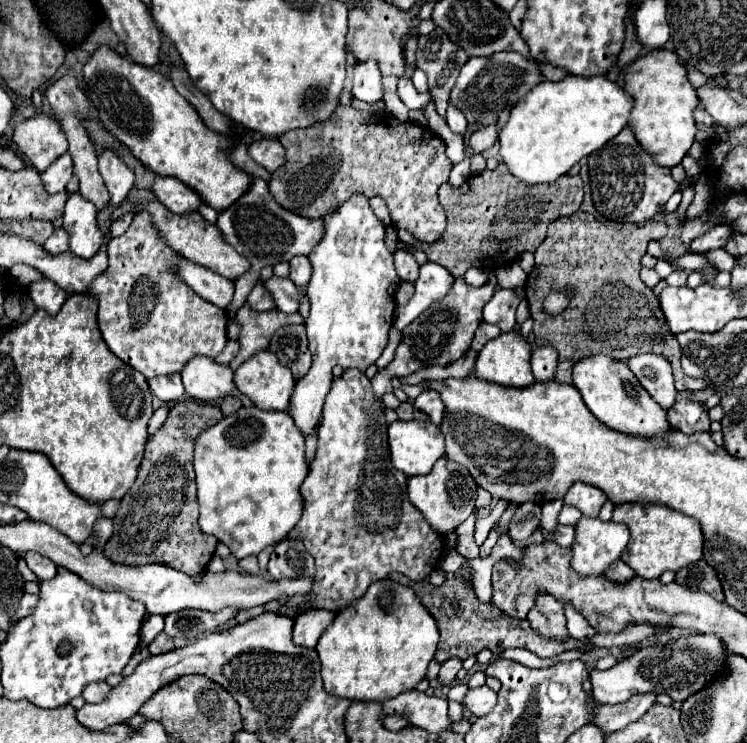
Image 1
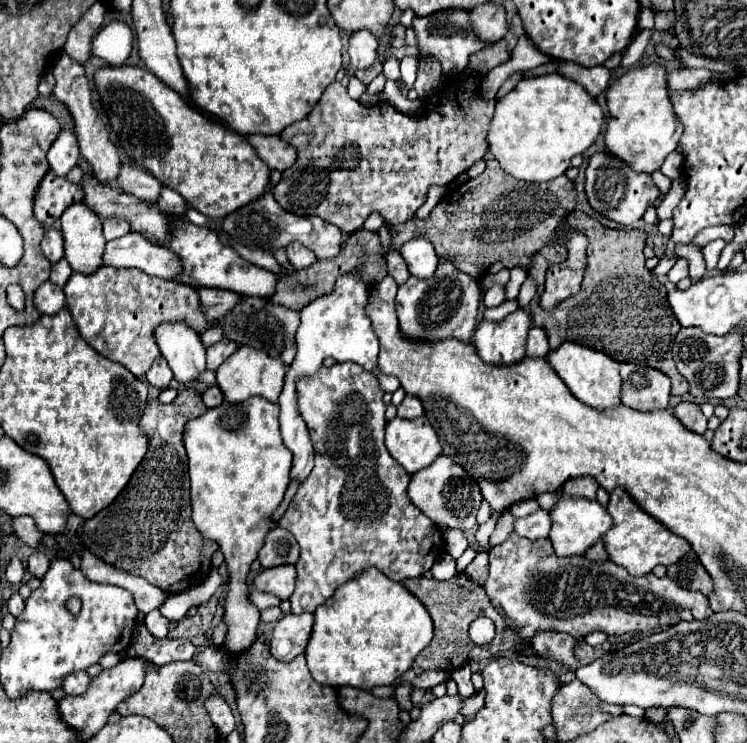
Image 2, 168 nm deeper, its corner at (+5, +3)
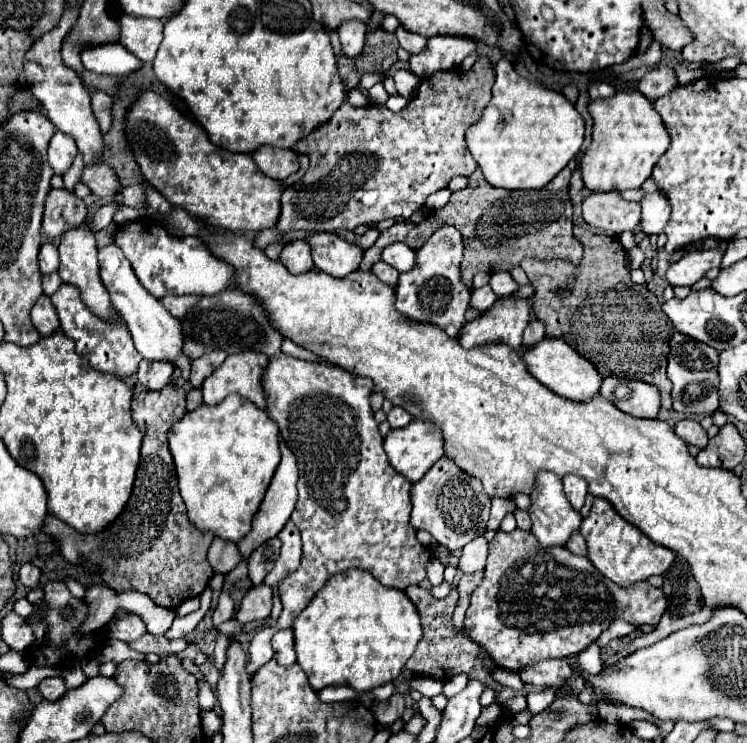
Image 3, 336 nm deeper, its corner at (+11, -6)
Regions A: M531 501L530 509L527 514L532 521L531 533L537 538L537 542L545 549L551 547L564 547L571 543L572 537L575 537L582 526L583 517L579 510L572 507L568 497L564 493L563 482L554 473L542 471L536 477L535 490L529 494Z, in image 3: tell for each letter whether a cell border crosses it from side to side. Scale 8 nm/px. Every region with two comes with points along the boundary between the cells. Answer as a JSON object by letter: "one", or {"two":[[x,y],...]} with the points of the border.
{"A":"one"}

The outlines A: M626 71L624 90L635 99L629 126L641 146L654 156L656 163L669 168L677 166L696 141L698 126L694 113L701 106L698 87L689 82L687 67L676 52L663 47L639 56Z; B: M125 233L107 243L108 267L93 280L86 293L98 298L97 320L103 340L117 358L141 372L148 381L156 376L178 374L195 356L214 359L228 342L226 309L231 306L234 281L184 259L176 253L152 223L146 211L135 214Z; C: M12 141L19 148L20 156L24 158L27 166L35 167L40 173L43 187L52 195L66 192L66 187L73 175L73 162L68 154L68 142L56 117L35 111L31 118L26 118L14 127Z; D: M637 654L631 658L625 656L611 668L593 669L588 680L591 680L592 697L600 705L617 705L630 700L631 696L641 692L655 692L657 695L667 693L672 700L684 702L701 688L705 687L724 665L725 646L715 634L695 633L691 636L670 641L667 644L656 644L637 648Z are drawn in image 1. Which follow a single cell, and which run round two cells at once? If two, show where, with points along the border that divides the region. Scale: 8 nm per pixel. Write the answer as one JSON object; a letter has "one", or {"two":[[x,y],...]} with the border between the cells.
{"A":"one","B":{"two":[[184,259],[177,265],[175,271],[179,278],[198,295],[225,309]]},"C":{"two":[[67,153],[57,157],[40,173]]},"D":"one"}

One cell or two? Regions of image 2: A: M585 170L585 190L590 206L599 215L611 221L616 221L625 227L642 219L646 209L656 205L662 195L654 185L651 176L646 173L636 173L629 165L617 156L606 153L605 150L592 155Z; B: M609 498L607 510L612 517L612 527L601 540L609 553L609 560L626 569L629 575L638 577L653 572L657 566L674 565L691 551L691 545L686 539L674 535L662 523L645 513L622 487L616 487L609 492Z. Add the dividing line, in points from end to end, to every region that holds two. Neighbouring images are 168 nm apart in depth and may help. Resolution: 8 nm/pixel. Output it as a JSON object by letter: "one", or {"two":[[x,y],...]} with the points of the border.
{"A":"one","B":"one"}

